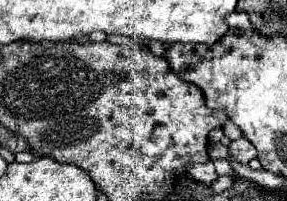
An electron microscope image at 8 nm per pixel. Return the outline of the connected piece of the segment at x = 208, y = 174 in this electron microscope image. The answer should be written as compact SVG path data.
M191 163L187 165L187 175L191 175L195 181L201 181L205 185L209 185L211 181L217 179L217 173L213 169L213 163Z

